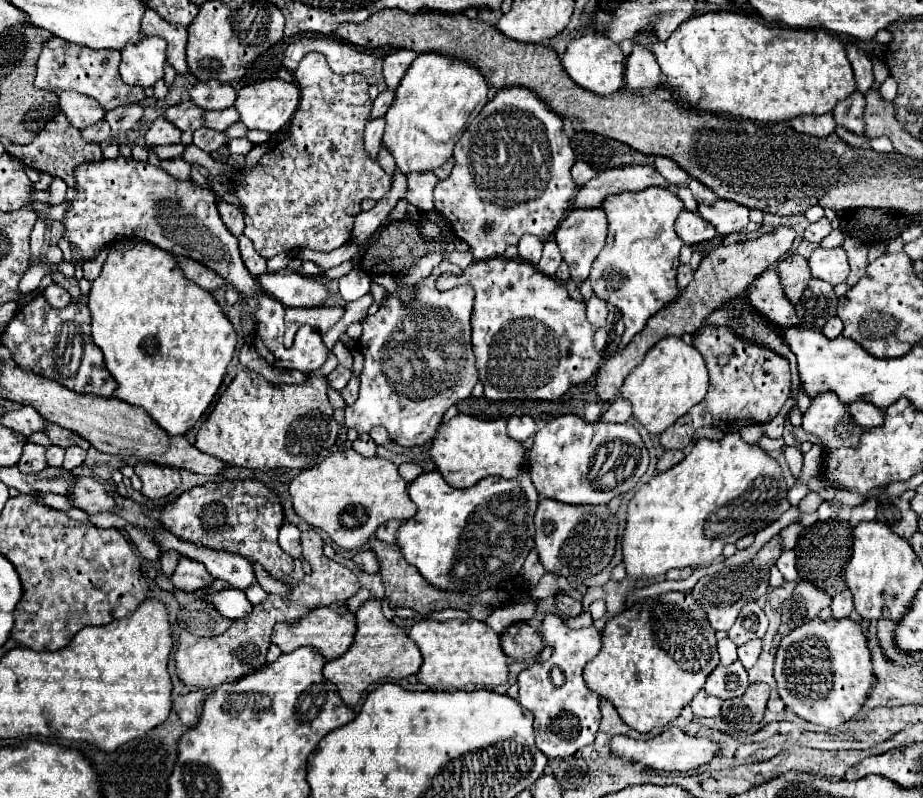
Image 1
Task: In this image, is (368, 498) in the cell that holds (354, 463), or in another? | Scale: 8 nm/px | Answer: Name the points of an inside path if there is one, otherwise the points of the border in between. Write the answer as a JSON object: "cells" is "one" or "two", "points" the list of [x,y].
{"cells":"one","points":[[352,477],[362,496]]}

